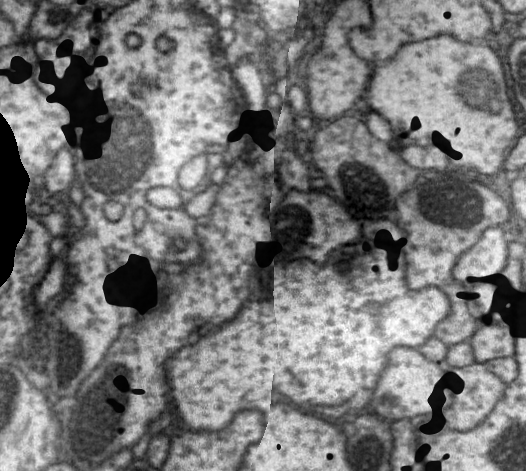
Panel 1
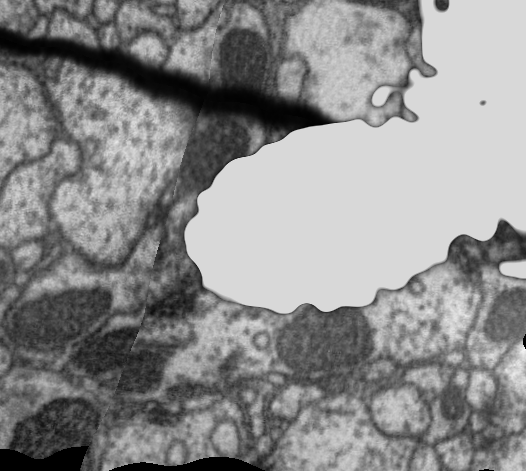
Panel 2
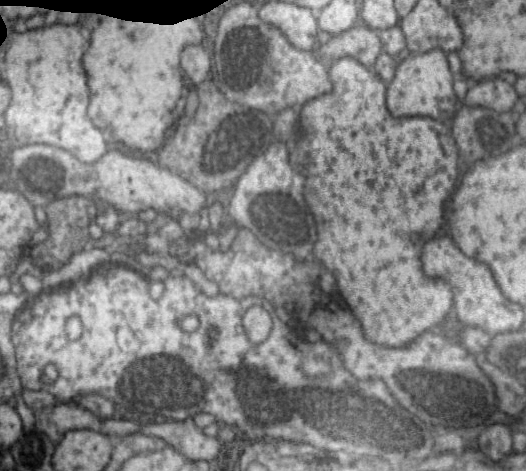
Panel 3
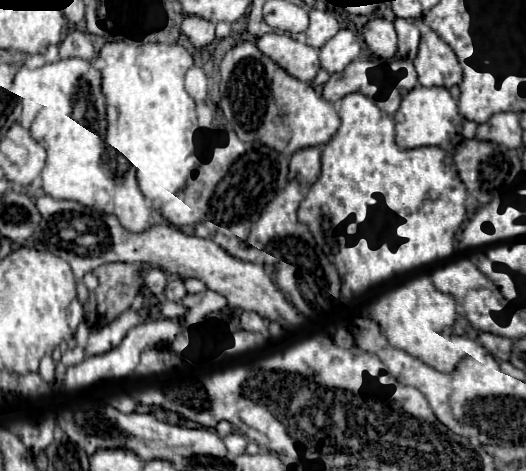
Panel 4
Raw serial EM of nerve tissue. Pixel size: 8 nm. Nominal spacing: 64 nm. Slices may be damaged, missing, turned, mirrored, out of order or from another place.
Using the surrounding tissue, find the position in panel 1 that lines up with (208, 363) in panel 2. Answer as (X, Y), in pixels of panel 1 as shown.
(88, 261)

